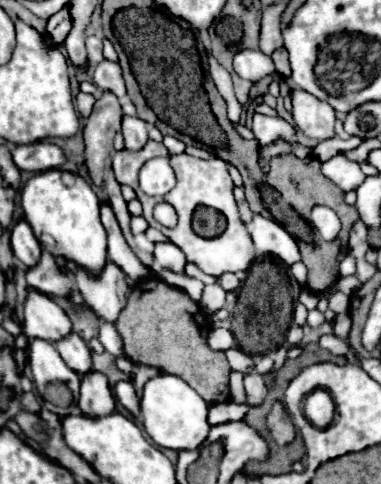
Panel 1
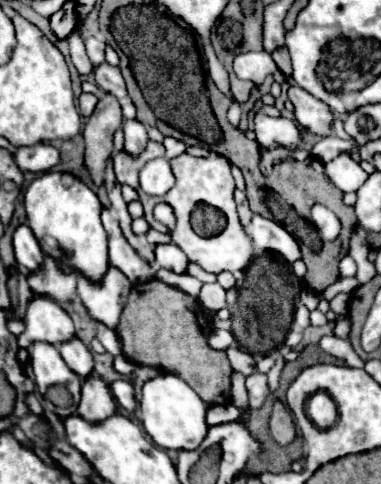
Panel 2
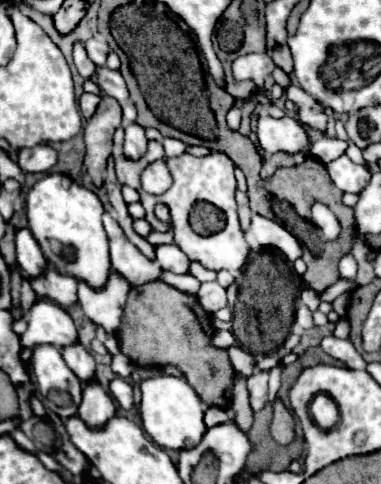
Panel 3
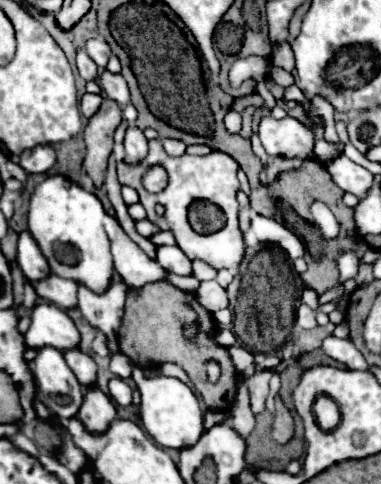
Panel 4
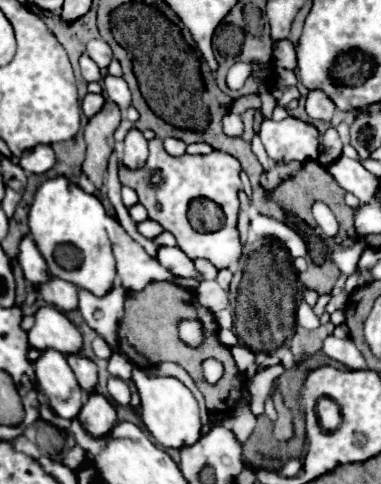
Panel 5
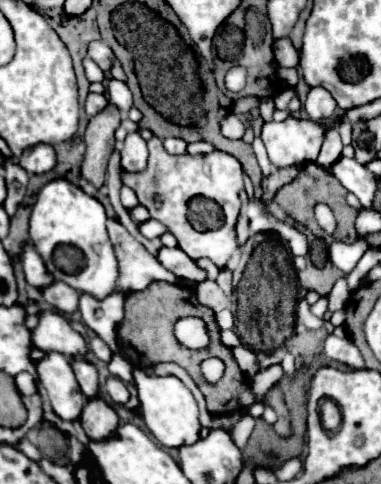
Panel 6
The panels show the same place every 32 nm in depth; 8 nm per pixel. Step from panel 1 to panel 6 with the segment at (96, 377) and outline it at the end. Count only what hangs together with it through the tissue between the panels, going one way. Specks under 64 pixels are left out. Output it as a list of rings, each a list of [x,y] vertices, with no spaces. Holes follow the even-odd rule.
[[[94,398],[84,406],[80,424],[90,440],[108,440],[108,436],[116,432],[120,422],[116,412],[108,404],[104,404],[102,398]]]

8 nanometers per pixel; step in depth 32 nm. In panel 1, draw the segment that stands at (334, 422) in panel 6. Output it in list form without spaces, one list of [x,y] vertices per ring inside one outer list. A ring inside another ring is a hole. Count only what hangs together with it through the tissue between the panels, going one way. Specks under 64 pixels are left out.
[[[322,388],[314,390],[304,400],[304,414],[314,426],[326,428],[334,420],[334,400],[332,400],[332,396]]]

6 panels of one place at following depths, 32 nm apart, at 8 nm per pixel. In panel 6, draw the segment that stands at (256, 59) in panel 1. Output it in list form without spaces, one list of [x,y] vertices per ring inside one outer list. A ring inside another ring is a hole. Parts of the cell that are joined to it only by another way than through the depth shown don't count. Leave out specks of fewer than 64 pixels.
[[[236,66],[226,74],[226,88],[230,92],[240,92],[244,84],[246,84],[246,70],[242,66]]]

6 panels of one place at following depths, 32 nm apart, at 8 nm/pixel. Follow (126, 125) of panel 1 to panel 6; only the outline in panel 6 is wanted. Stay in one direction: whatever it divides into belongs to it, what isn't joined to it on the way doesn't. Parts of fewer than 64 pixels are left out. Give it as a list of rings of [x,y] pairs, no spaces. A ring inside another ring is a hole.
[[[140,132],[128,134],[122,148],[122,170],[124,172],[142,172],[146,168],[148,148]]]

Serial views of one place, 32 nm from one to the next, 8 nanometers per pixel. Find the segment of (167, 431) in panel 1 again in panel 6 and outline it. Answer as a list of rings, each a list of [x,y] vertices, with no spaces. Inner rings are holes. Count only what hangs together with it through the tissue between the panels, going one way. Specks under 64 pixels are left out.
[[[134,370],[134,380],[140,398],[140,414],[148,426],[148,430],[156,436],[156,440],[168,448],[180,448],[184,444],[194,444],[200,436],[200,420],[198,420],[198,404],[192,392],[176,378],[176,376],[148,376],[144,370]]]

